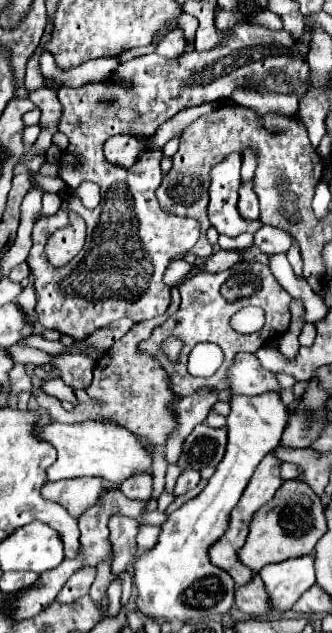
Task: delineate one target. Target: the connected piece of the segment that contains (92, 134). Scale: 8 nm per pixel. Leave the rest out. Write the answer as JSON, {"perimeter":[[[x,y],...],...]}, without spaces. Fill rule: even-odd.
{"perimeter":[[[239,24],[233,30],[227,32],[227,38],[215,46],[213,50],[207,52],[197,52],[197,50],[187,50],[179,60],[165,60],[159,54],[147,54],[133,58],[129,62],[119,64],[119,78],[133,82],[133,86],[107,86],[107,84],[85,84],[81,88],[61,88],[59,102],[63,106],[63,116],[59,122],[59,132],[67,134],[69,138],[69,154],[79,154],[83,156],[81,166],[59,166],[59,178],[71,188],[77,188],[83,180],[91,180],[101,186],[101,204],[95,210],[87,210],[77,198],[69,200],[69,208],[77,214],[81,214],[87,222],[87,242],[83,250],[63,268],[55,268],[46,261],[44,247],[47,238],[67,226],[67,210],[59,210],[55,216],[41,218],[34,224],[32,232],[33,245],[26,259],[34,278],[34,288],[37,290],[37,322],[43,328],[59,330],[61,334],[69,334],[77,340],[89,338],[95,330],[107,328],[115,320],[121,318],[131,318],[133,322],[143,322],[151,320],[155,316],[161,316],[167,310],[169,304],[169,288],[163,284],[163,270],[167,268],[171,258],[177,258],[179,254],[189,252],[193,244],[199,238],[199,222],[189,220],[189,218],[175,218],[167,212],[163,212],[157,204],[155,190],[159,188],[163,180],[163,170],[161,170],[161,158],[163,154],[155,150],[157,154],[149,152],[143,154],[135,160],[131,168],[123,168],[117,164],[109,164],[103,156],[103,144],[115,134],[155,134],[155,130],[173,118],[179,110],[195,104],[205,104],[205,102],[219,102],[231,98],[231,94],[245,86],[257,92],[279,92],[279,94],[295,94],[297,98],[303,98],[307,94],[307,86],[311,86],[309,78],[309,64],[307,64],[307,52],[303,50],[303,44],[291,36],[285,30],[273,32],[261,26],[251,26],[251,24]],[[121,106],[129,106],[137,112],[141,112],[141,120],[135,124],[123,124],[115,118],[115,112]]]}

